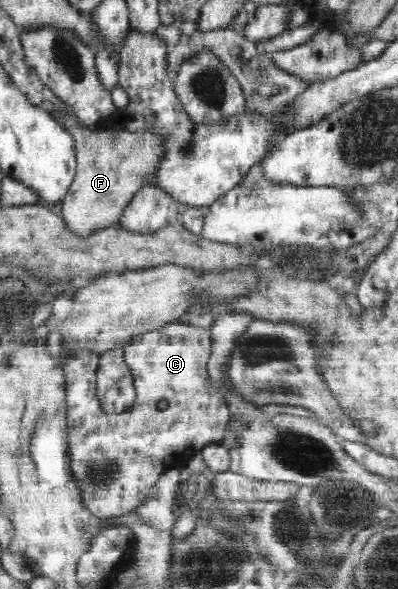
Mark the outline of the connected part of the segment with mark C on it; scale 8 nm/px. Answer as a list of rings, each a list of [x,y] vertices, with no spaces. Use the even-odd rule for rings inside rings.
[[[170,322],[148,333],[134,335],[123,349],[125,363],[132,373],[137,394],[134,404],[123,413],[108,414],[96,400],[96,371],[100,354],[82,350],[67,359],[67,364],[63,367],[66,378],[70,470],[81,488],[86,508],[102,519],[134,511],[138,505],[142,505],[142,501],[152,498],[153,487],[162,473],[174,468],[181,469],[204,446],[221,443],[224,430],[232,417],[222,393],[214,387],[209,377],[207,366],[212,349],[210,327],[192,327],[185,322]],[[160,399],[168,401],[168,408],[164,411],[157,410]]]

